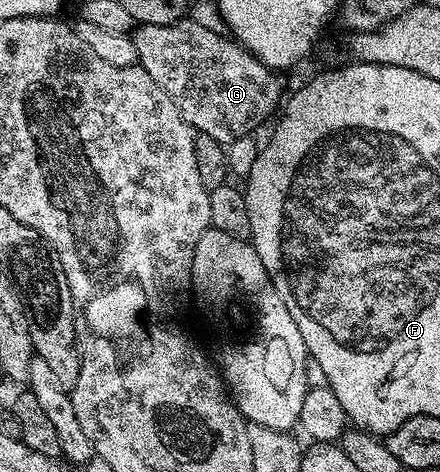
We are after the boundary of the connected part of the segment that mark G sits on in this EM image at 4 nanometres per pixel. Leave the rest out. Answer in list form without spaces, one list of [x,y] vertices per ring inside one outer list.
[[[189,19],[169,25],[140,25],[131,39],[138,64],[174,99],[189,125],[197,134],[209,136],[225,147],[235,138],[255,134],[255,129],[277,112],[285,96],[279,72],[269,69],[231,36],[209,31]]]

